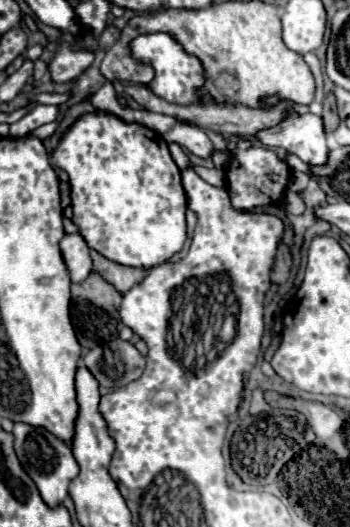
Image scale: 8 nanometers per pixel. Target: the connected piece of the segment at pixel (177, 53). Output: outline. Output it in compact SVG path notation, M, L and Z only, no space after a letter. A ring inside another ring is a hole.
M164 32L140 34L130 42L130 54L132 54L134 60L154 68L154 78L148 84L148 88L156 96L164 98L166 102L180 104L180 106L200 104L200 102L214 104L214 100L210 96L204 96L204 98L200 96L200 90L204 88L204 82L206 82L202 62L194 54L188 54L184 50L184 46L180 46L180 42L176 42L176 38L172 38L170 34L164 34Z

